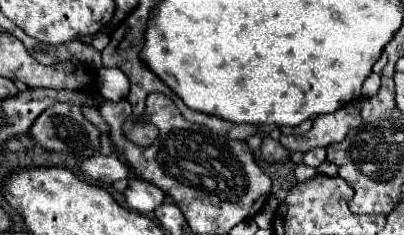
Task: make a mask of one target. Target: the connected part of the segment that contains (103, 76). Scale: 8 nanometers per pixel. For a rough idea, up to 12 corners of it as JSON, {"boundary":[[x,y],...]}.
{"boundary":[[100,69],[98,91],[108,101],[128,95],[120,69]]}

